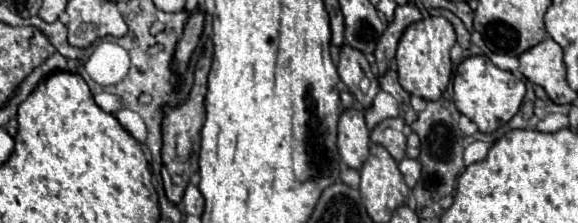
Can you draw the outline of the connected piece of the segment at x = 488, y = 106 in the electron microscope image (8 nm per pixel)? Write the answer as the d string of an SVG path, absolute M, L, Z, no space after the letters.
M487 56L465 58L455 72L453 80L453 102L461 114L471 118L481 132L495 132L501 124L509 122L525 96L525 84L511 72L497 68Z

